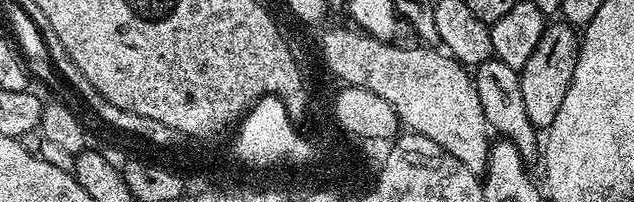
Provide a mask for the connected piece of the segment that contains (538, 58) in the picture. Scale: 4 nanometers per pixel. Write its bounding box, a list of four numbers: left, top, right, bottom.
[519,19,580,131]

